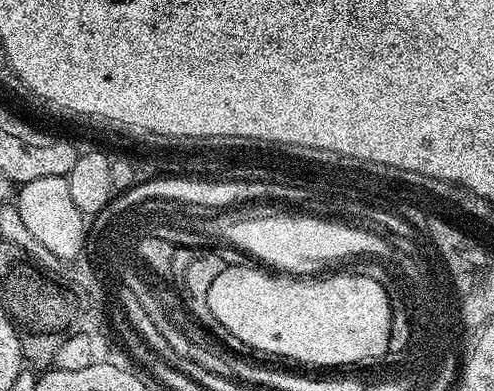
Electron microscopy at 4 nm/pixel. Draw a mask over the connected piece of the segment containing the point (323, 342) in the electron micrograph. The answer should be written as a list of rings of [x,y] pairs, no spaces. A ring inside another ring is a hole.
[[[228,265],[221,276],[213,280],[207,303],[213,316],[217,316],[219,324],[256,352],[263,353],[264,350],[267,354],[292,358],[307,366],[351,366],[354,362],[371,362],[391,350],[392,302],[385,288],[370,273],[335,274],[332,278],[280,276],[258,265],[250,265]]]

